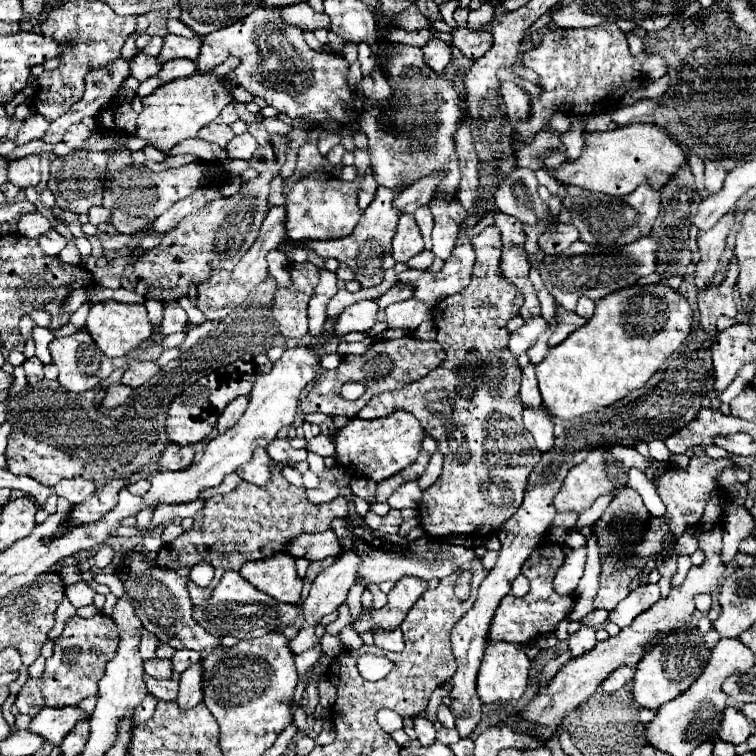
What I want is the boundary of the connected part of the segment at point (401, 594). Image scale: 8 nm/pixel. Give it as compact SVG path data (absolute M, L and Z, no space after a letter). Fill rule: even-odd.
M420 578L398 580L396 586L388 594L386 606L378 608L378 610L364 608L352 624L354 630L358 634L374 632L374 630L384 630L384 632L396 630L404 622L408 610L416 604L416 600L422 596L424 590L428 590L426 580L420 580Z

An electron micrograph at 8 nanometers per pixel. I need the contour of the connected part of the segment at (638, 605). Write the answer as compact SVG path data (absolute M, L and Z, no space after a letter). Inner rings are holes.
M644 584L640 588L636 588L634 592L630 592L608 616L610 622L618 624L620 628L628 626L640 612L648 610L654 602L658 602L660 598L660 588L656 584Z

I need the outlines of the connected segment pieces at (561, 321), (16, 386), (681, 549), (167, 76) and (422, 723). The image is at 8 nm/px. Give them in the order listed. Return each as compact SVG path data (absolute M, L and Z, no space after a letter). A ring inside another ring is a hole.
M560 304L556 306L556 326L554 326L554 332L548 340L548 346L558 346L560 342L564 342L574 330L582 328L588 320L584 320L582 316L578 316L576 312L568 312L566 308L560 308Z
M16 366L12 374L14 374L14 384L12 384L12 388L10 388L10 394L14 396L14 394L18 394L20 390L24 390L24 386L26 386L28 382L26 382L26 376L24 376L22 366Z
M699 526L688 528L680 538L676 539L674 552L680 554L692 554L698 550L698 536L701 533Z
M170 60L166 64L162 64L160 72L148 80L144 80L138 88L138 96L148 96L152 90L168 84L170 80L178 80L178 78L188 78L192 74L196 74L196 64L192 60Z
M414 718L414 730L418 734L418 740L422 746L428 746L432 742L436 742L436 728L430 720L426 718Z

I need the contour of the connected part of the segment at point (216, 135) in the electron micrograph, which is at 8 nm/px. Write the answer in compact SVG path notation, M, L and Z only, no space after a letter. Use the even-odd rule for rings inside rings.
M210 122L210 124L202 130L202 134L198 134L198 138L208 140L208 142L214 142L214 144L218 144L220 148L226 148L228 142L234 138L234 132L232 132L230 126L222 124L222 122Z

